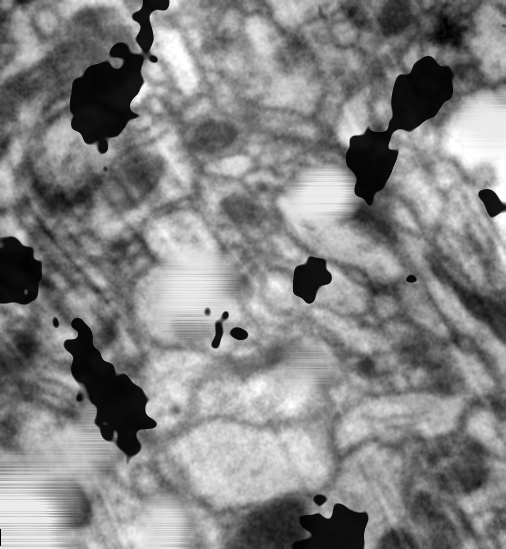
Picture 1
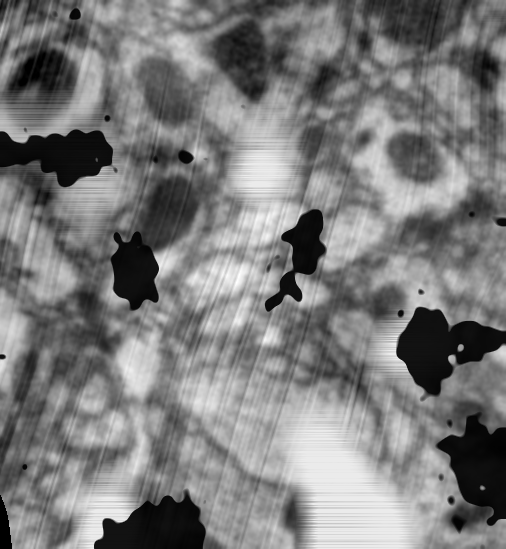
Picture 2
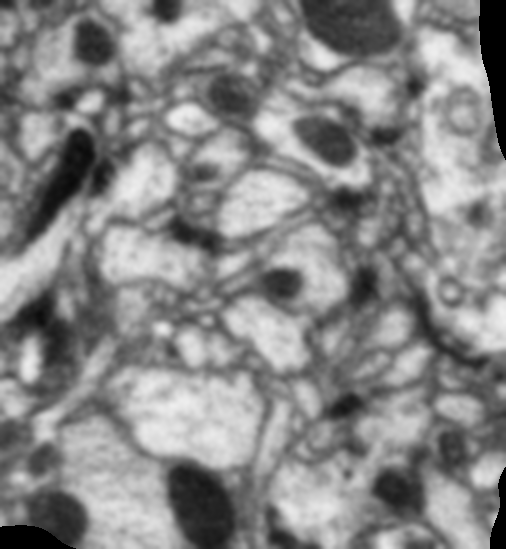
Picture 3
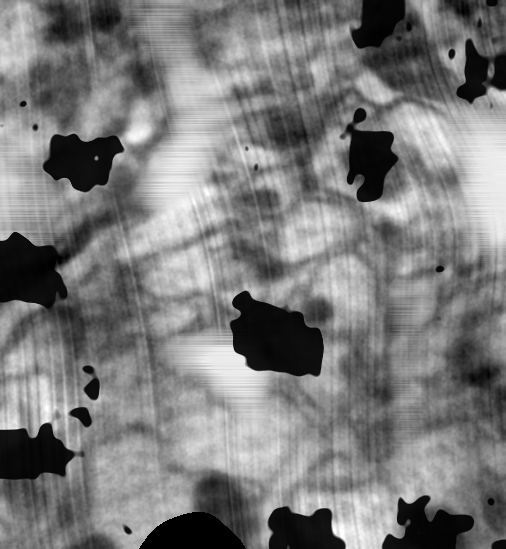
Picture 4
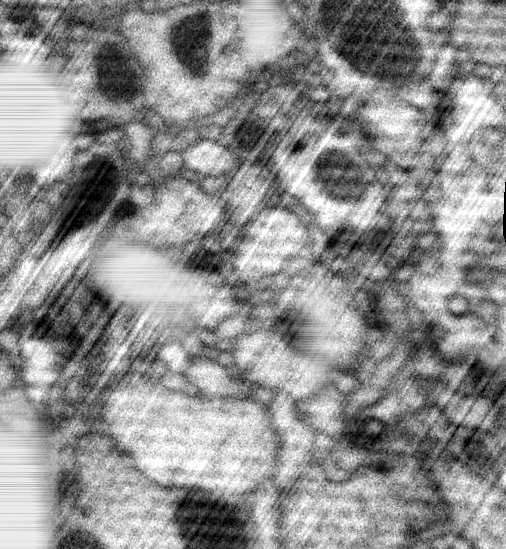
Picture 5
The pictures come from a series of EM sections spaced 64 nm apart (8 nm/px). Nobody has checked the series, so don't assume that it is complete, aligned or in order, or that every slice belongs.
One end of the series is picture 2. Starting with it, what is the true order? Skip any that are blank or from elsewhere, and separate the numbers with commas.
2, 5, 3, 4, 1

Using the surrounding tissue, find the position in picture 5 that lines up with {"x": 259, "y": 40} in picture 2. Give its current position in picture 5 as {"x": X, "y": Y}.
{"x": 208, "y": 26}

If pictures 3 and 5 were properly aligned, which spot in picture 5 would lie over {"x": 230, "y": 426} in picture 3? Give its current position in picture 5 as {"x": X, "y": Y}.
{"x": 247, "y": 456}

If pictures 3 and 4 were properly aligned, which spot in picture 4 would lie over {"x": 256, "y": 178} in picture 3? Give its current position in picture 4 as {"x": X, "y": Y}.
{"x": 305, "y": 208}

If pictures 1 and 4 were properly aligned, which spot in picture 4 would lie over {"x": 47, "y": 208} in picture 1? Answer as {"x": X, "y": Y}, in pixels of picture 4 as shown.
{"x": 459, "y": 186}

